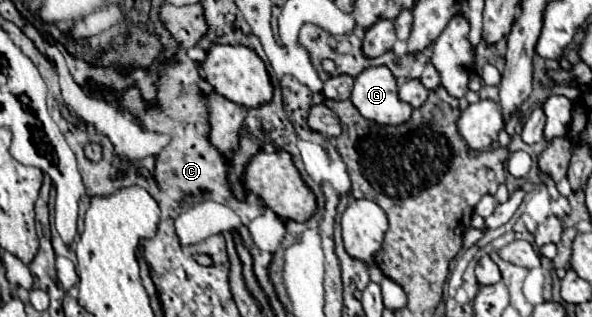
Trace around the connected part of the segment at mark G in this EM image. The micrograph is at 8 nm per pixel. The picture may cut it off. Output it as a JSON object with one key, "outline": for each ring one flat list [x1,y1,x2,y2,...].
{"outline":[[384,65,366,67,356,79,350,101,366,117,380,125,400,125,410,119,412,107,400,101,392,71]]}

